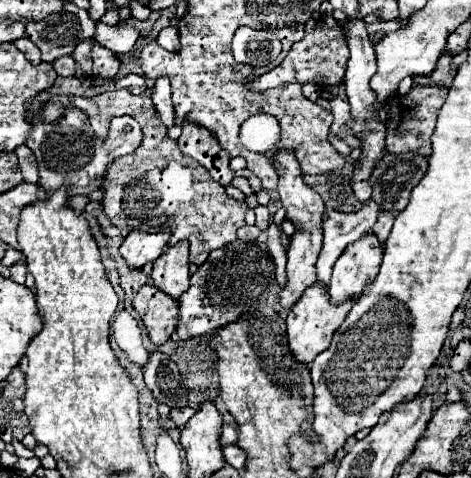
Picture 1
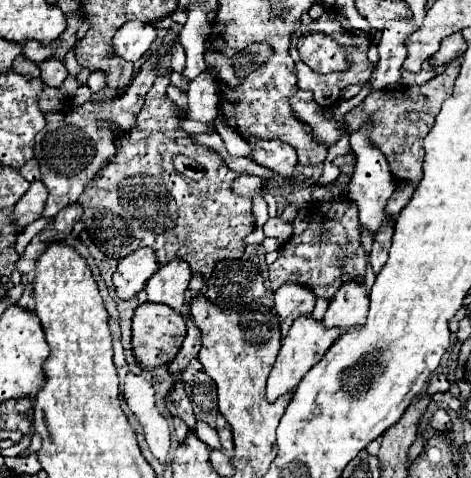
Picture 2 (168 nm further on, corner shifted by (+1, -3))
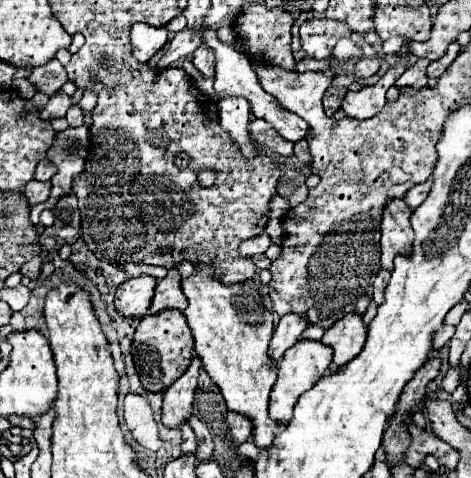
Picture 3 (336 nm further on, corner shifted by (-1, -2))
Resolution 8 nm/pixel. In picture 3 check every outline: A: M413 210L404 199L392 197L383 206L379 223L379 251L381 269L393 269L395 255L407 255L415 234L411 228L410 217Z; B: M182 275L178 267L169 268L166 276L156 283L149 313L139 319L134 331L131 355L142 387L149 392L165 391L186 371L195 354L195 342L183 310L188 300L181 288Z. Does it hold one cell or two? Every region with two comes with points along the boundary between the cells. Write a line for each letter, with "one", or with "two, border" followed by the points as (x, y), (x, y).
A: one
B: two, border (182, 311), (166, 308), (156, 313), (148, 314)

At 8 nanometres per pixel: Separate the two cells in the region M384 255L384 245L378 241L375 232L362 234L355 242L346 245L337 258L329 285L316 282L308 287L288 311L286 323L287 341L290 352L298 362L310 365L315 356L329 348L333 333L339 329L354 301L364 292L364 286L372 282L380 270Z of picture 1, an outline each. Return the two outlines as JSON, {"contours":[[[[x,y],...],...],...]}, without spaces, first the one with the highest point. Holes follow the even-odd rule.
{"contours":[[[[372,231],[346,245],[333,266],[328,285],[333,304],[340,304],[347,299],[358,300],[364,292],[364,286],[377,276],[383,255],[384,245],[381,245]]],[[[316,282],[312,287],[308,287],[301,295],[300,300],[297,300],[293,307],[288,311],[286,323],[287,341],[290,352],[298,362],[310,365],[315,359],[315,356],[324,352],[329,348],[333,333],[339,329],[345,317],[353,307],[354,300],[347,299],[340,304],[333,304],[330,299],[328,285],[323,282]]]]}

